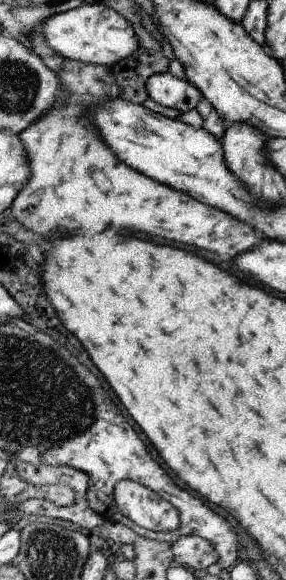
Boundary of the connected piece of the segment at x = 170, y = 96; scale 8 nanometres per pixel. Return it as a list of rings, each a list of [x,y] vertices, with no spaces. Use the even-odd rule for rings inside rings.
[[[171,72],[153,74],[146,83],[149,98],[166,108],[181,113],[195,110],[202,93],[187,79],[175,77]]]

